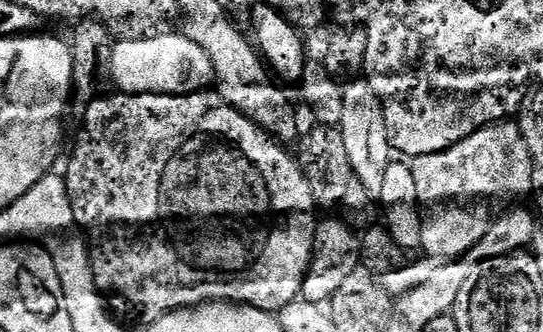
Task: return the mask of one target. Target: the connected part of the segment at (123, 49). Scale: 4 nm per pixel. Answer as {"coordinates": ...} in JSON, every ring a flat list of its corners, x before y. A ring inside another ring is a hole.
{"coordinates":[[176,31,157,39,116,40,111,50,109,77,124,93,197,93,214,82,215,68,202,47]]}

